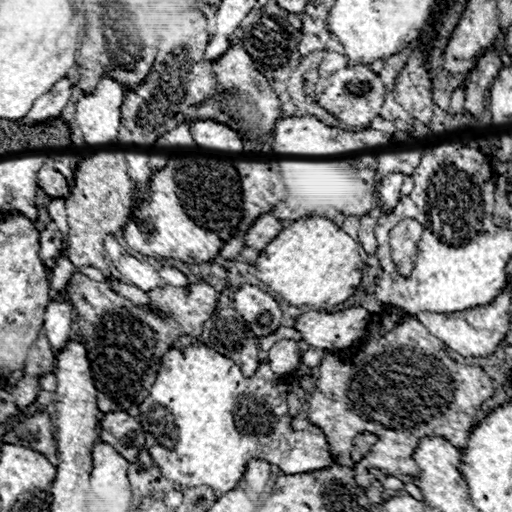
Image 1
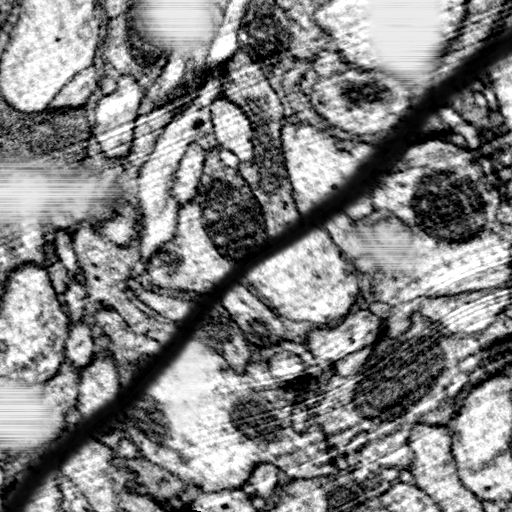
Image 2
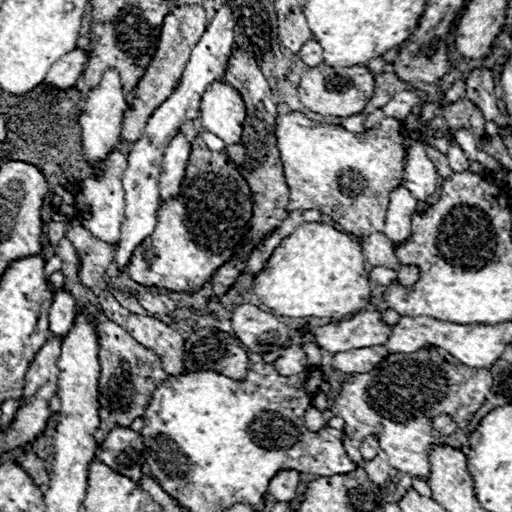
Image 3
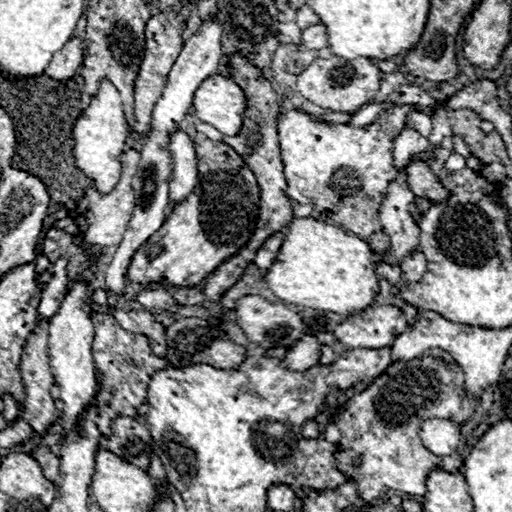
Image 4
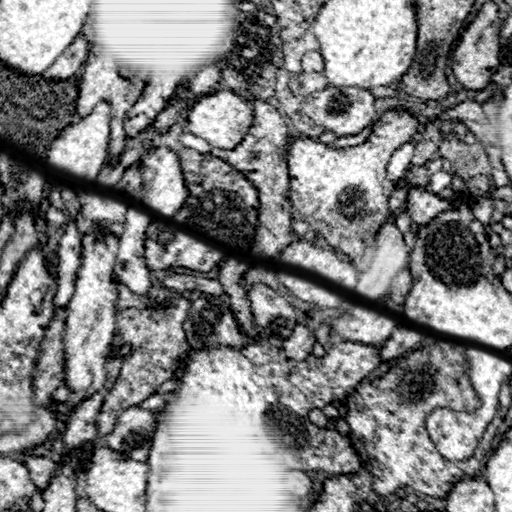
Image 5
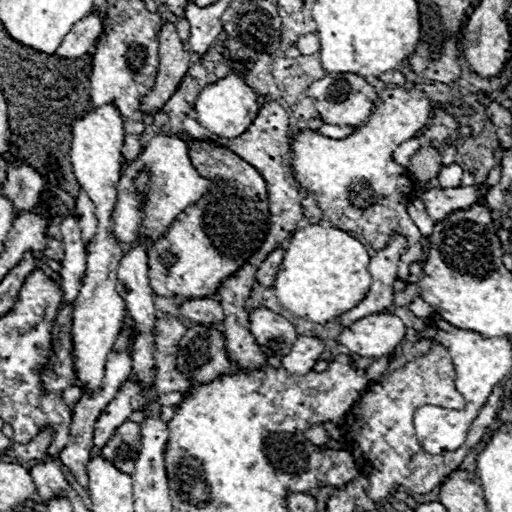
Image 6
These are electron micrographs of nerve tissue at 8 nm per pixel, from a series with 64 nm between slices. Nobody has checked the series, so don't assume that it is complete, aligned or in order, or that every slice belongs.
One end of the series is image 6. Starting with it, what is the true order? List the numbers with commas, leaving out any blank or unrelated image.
6, 5, 4, 3, 2, 1

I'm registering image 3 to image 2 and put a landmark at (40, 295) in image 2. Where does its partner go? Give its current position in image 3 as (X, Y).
(28, 275)

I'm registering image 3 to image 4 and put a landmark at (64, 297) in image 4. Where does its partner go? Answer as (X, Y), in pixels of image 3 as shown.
(76, 300)

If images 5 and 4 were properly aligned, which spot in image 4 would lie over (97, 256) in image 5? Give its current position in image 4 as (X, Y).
(87, 273)

